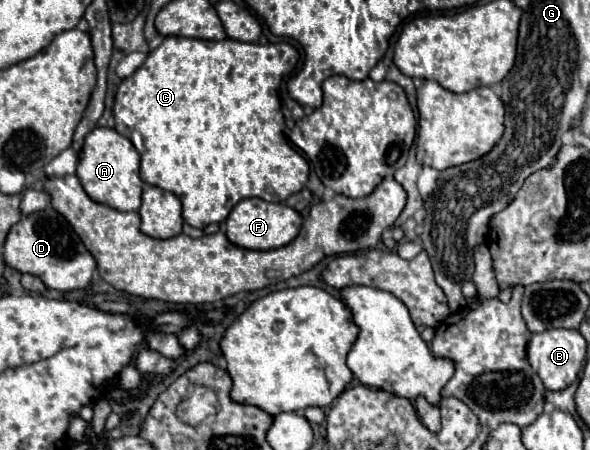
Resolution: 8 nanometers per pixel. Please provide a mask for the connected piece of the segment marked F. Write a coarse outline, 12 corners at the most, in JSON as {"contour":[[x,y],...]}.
{"contour":[[242,199],[226,219],[244,249],[288,245],[302,217],[284,203]]}

